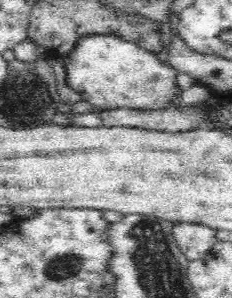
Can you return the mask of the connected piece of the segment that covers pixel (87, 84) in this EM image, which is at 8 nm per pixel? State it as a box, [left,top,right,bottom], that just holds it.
[69,35,181,112]

